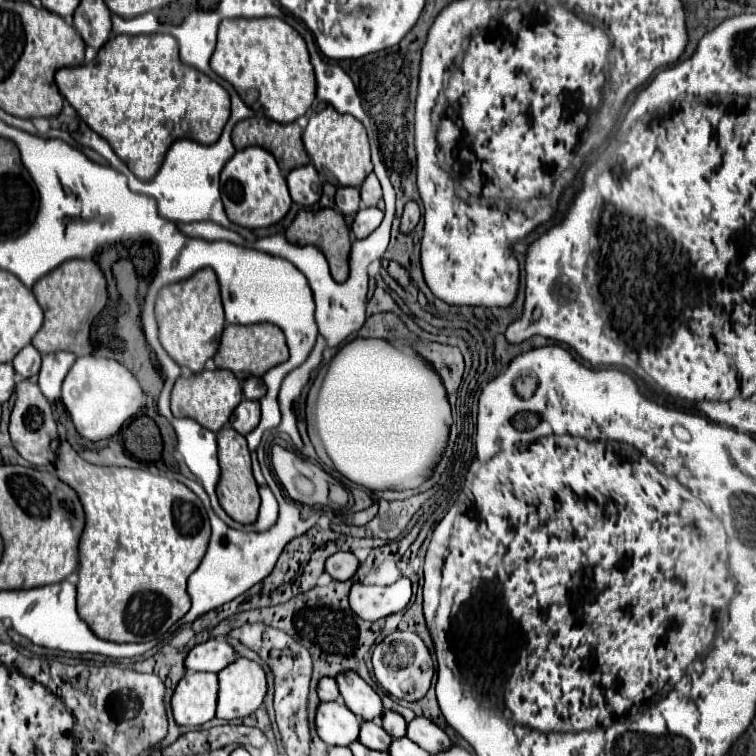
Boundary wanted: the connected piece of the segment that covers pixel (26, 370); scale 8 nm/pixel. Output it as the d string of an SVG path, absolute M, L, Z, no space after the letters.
M30 344L30 346L26 346L24 350L20 350L18 354L16 354L16 358L14 358L14 370L18 372L18 376L22 376L22 378L32 378L32 376L36 376L38 374L38 370L40 370L40 352Z

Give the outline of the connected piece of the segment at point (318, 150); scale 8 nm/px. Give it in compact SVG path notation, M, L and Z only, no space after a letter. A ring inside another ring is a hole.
M318 102L318 106L312 110L302 140L312 162L318 168L330 170L340 186L356 186L356 188L362 186L362 182L366 180L366 158L368 158L368 174L372 172L370 146L362 122L350 114L336 112L326 102Z

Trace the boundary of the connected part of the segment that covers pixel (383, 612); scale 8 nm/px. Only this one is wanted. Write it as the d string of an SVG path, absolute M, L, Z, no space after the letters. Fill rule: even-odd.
M400 578L390 586L366 586L356 582L350 590L350 608L364 620L376 622L406 608L410 600L410 580Z

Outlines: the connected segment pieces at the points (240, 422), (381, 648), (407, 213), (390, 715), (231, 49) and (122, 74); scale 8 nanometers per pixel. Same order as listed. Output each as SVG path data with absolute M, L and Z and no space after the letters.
M242 400L230 418L232 428L242 436L252 432L258 426L258 422L260 422L260 402L254 400Z
M394 632L386 636L372 654L372 664L374 664L374 674L378 684L390 692L392 696L406 700L406 702L418 702L426 696L432 676L434 676L434 664L432 656L422 642L422 638L414 632Z
M410 200L410 202L404 206L404 214L402 214L400 230L406 232L406 234L412 232L414 226L418 224L418 220L420 220L420 208L418 208L418 204L416 204L414 200Z
M386 710L384 716L382 716L382 726L384 726L384 730L386 730L392 738L402 738L402 736L406 736L406 720L404 720L398 712Z
M234 18L224 20L218 30L218 46L210 60L212 70L228 80L236 92L242 96L242 100L252 108L264 112L268 118L288 124L296 118L304 116L306 110L312 106L316 96L316 80L314 80L314 68L310 64L310 54L306 48L304 38L284 20L280 18Z
M170 34L112 36L90 64L58 70L56 84L62 96L76 108L78 116L108 140L120 160L140 180L150 180L160 170L168 148L184 136L200 144L214 144L230 116L228 92L204 72L182 64L178 58L178 42Z

